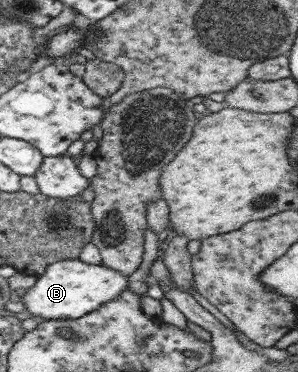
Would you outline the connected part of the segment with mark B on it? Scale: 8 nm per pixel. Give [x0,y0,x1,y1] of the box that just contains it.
[20,259,127,321]

